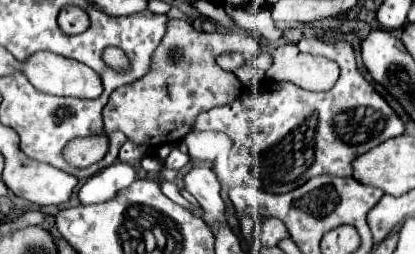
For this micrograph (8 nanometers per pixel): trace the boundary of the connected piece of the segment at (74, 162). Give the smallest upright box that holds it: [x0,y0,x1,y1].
[64,136,107,168]

